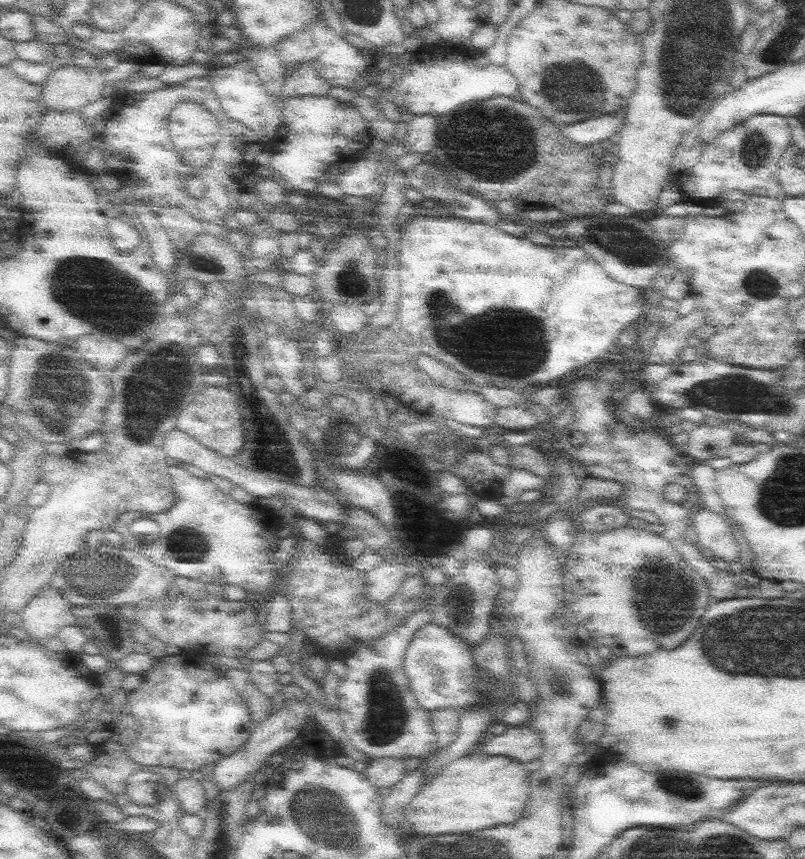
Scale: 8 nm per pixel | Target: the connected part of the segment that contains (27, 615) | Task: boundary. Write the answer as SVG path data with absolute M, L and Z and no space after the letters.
M50 582L22 610L20 616L23 625L19 634L26 639L44 644L48 638L57 636L58 630L64 626L76 624L74 614L74 605Z

